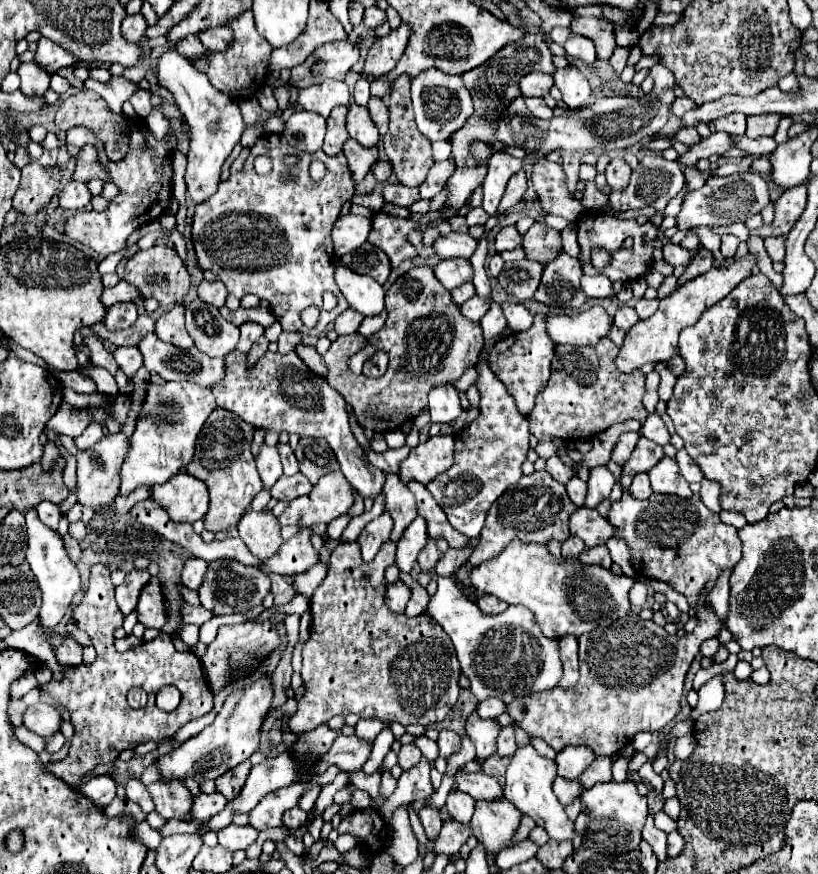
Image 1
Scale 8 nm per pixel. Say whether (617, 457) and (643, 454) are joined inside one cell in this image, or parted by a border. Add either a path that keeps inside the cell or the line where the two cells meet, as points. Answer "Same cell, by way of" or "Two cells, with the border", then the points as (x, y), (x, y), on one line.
Two cells, with the border (622, 466), (625, 465), (625, 462), (628, 462), (630, 460), (630, 457), (632, 456), (634, 449), (636, 448), (636, 443), (640, 440), (641, 436)

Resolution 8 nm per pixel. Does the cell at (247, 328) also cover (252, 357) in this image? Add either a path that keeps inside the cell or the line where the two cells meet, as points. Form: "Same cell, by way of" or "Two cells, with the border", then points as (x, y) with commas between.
Two cells, with the border (246, 354), (248, 354), (248, 351), (250, 351), (252, 345), (262, 335), (264, 335)

